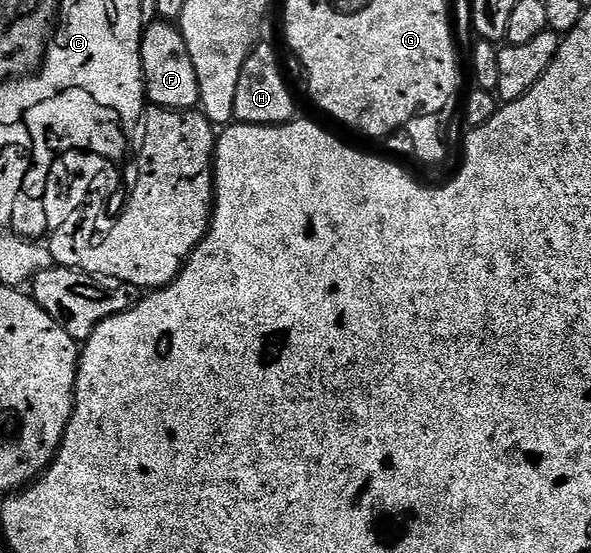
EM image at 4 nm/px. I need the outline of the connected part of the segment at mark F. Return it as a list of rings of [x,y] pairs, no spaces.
[[[155,19],[154,24],[146,23],[141,34],[141,69],[145,75],[145,95],[150,105],[158,108],[174,110],[193,110],[201,103],[199,98],[199,78],[195,74],[195,66],[191,62],[191,54],[187,54],[187,42],[183,42],[183,34],[176,23]]]

